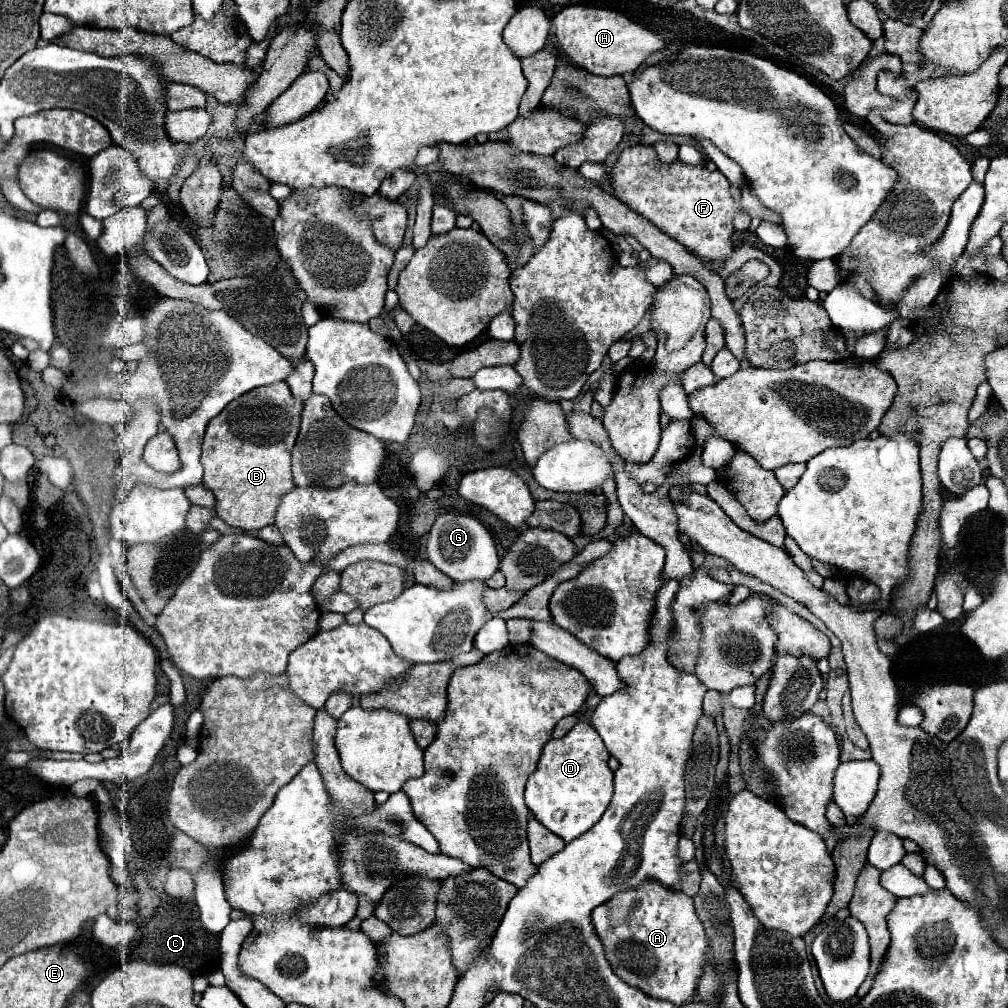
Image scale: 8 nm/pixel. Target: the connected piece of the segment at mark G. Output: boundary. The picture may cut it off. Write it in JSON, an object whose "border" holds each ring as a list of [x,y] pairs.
{"border":[[[440,514],[428,534],[428,560],[454,582],[482,580],[486,582],[498,570],[498,554],[490,532],[466,514]]]}

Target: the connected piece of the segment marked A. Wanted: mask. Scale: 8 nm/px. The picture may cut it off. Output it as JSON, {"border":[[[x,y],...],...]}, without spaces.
{"border":[[[644,882],[636,890],[628,890],[624,894],[614,896],[606,904],[598,906],[592,912],[592,924],[596,928],[598,938],[604,944],[606,958],[612,966],[612,970],[630,986],[640,988],[652,998],[668,1000],[676,1006],[682,1006],[692,1000],[698,976],[702,972],[704,954],[706,954],[706,934],[704,928],[696,916],[694,900],[686,894],[674,894],[662,884],[656,882]]]}

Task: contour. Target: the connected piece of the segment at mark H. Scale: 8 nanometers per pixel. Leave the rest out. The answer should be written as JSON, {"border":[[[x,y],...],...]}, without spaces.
{"border":[[[566,6],[552,18],[552,24],[556,28],[556,38],[564,54],[580,68],[598,76],[632,74],[648,56],[666,46],[664,40],[654,32],[642,28],[640,24],[634,24],[624,14],[606,8]]]}

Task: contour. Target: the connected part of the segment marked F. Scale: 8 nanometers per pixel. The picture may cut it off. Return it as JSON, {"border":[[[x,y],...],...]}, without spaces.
{"border":[[[644,144],[624,148],[618,154],[614,168],[610,170],[610,182],[614,196],[622,204],[644,216],[656,228],[662,228],[664,234],[672,236],[704,262],[726,260],[732,254],[732,220],[736,212],[746,212],[748,216],[760,220],[764,218],[770,222],[780,222],[780,216],[766,210],[748,184],[742,186],[740,200],[734,200],[730,196],[728,178],[718,170],[710,172],[706,166],[692,166],[682,160],[664,164],[658,160],[656,150]]]}

